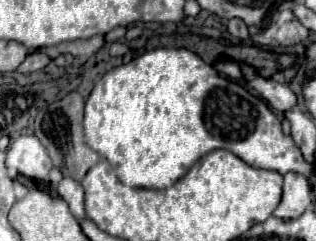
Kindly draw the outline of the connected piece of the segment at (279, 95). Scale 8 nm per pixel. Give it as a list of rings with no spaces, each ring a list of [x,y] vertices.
[[[241,64],[241,70],[243,70],[249,86],[253,86],[271,108],[275,108],[279,112],[297,108],[297,96],[291,92],[291,88],[287,84],[279,84],[275,80],[265,80],[265,78],[257,76],[255,68],[249,68],[247,64]]]

